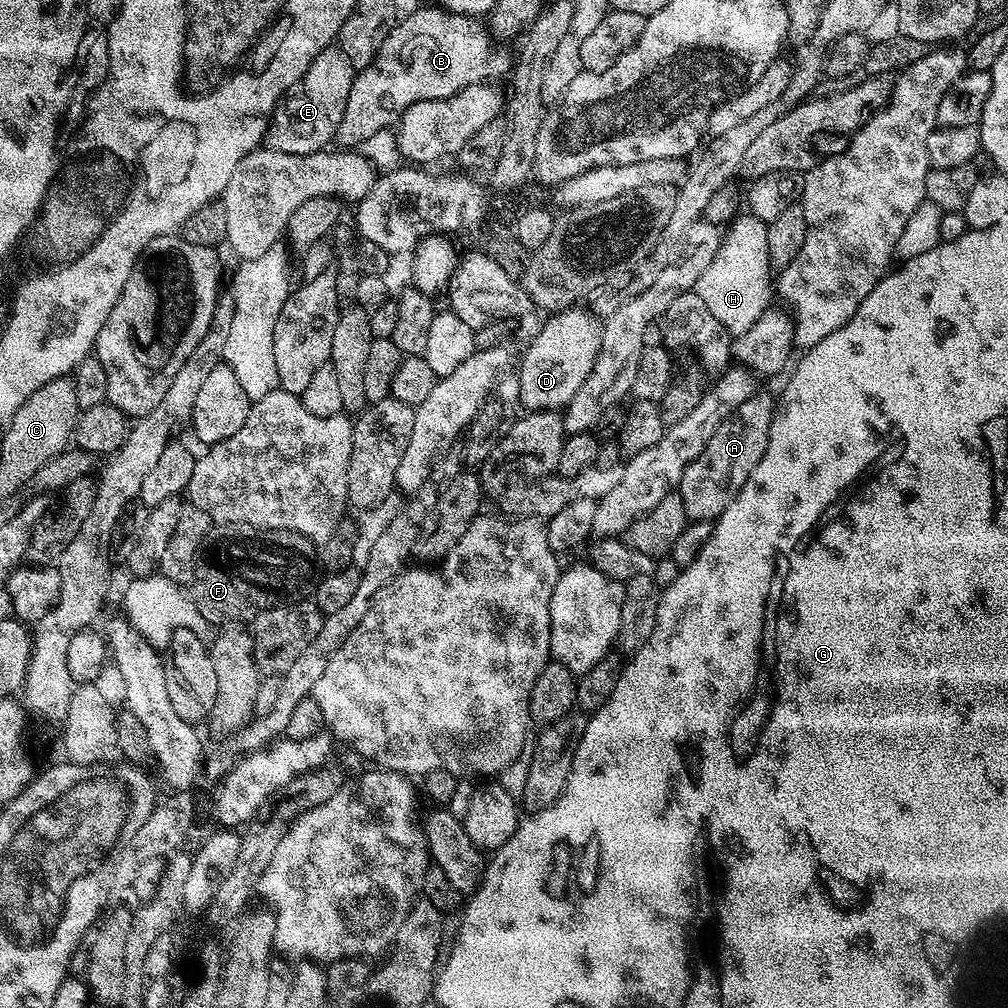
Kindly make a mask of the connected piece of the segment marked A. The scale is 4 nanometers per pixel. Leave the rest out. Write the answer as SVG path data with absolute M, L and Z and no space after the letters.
M757 390L748 396L728 417L710 434L702 454L686 466L680 479L679 493L682 506L686 506L689 521L715 521L734 502L734 498L746 486L746 478L758 466L762 454L766 454L766 446L770 438L770 426L776 413L777 401L771 400L763 390Z

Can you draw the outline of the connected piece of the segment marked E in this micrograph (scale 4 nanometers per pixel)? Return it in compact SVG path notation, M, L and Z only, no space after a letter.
M340 46L323 48L314 58L314 62L310 62L300 81L284 95L284 99L273 110L268 121L267 147L298 155L327 149L335 141L338 124L342 122L342 114L346 111L346 100L350 98L353 75L353 62Z

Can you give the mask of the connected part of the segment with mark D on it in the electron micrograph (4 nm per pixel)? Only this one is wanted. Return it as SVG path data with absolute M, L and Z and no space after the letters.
M573 306L563 308L560 312L549 315L548 321L540 328L540 333L532 340L532 345L524 352L524 361L520 364L520 400L530 412L551 412L562 410L578 394L578 386L586 382L586 374L594 370L594 358L598 358L598 350L602 346L603 323L593 316L587 307Z

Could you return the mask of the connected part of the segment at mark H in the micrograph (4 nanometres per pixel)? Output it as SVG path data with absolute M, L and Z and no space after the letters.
M751 214L737 215L723 233L714 262L706 266L706 274L702 274L696 283L696 295L706 302L706 310L710 310L729 333L741 334L750 330L770 307L768 295L771 297L774 292L774 269L766 246L767 233L765 221Z

